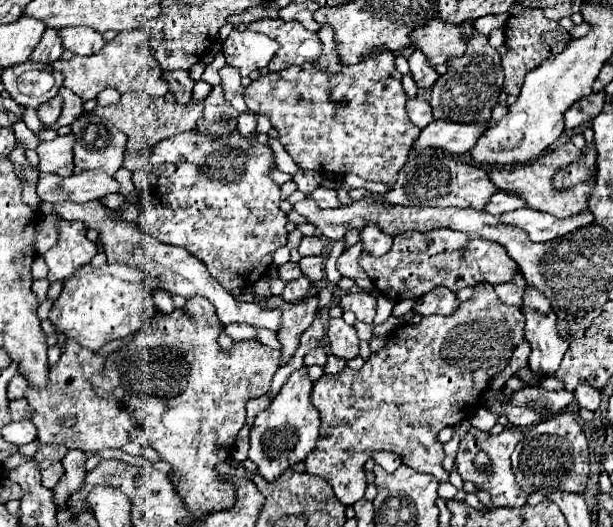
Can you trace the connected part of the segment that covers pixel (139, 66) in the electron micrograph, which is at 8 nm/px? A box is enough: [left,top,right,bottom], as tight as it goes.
[53,29,169,101]

